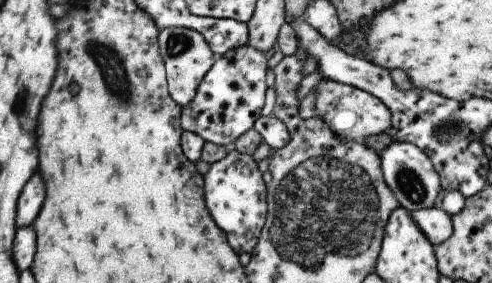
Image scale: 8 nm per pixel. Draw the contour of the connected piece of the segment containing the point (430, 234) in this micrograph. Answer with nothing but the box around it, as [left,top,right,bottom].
[409,207,453,245]

